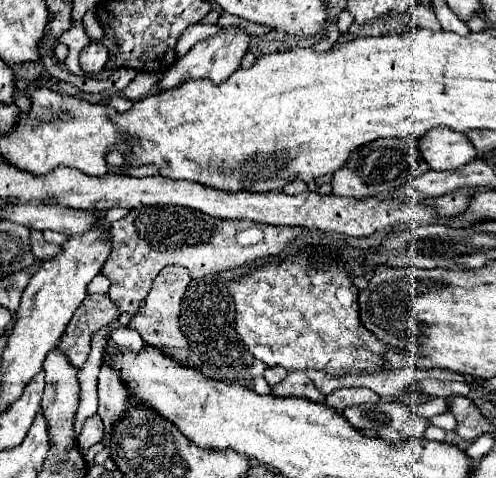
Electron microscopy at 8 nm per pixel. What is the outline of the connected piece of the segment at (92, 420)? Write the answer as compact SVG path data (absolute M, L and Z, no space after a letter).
M92 415L84 421L84 427L82 427L82 433L78 435L78 447L82 451L82 455L86 455L86 451L102 441L102 435L104 435L104 425L102 425L102 419L100 415Z

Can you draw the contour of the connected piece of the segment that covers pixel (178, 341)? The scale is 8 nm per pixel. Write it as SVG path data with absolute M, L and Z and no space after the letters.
M170 265L170 267L164 267L156 279L152 281L152 289L146 297L146 305L136 313L132 315L128 327L138 331L140 337L148 343L148 345L154 345L154 347L188 347L188 339L186 335L182 333L180 329L180 323L178 323L178 317L180 317L180 303L182 303L182 295L186 291L190 283L190 275L184 267L180 265Z

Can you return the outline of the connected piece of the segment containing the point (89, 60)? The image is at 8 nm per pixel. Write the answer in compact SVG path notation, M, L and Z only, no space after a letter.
M94 41L80 51L80 67L84 73L98 73L108 61L108 49L102 41Z

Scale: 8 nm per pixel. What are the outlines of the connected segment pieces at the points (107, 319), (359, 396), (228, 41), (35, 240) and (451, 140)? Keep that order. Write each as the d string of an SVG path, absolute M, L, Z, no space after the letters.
M88 295L82 301L82 305L76 309L74 317L70 319L58 343L60 353L64 353L76 369L82 369L90 353L92 335L100 327L110 325L112 319L116 319L116 315L118 315L118 309L108 295Z
M336 389L334 393L330 393L326 397L326 405L336 409L336 411L344 411L346 407L352 407L352 405L362 405L362 403L376 403L380 397L370 391L370 389Z
M226 27L216 37L196 43L196 47L192 47L184 57L180 57L168 71L164 71L162 79L158 81L158 89L168 91L190 79L210 79L212 83L222 83L230 77L230 73L240 67L240 59L244 57L248 45L250 35L246 31L242 31L240 27Z
M30 231L30 249L32 249L34 257L36 257L36 259L40 259L40 261L54 257L54 255L56 255L56 251L60 253L60 247L58 247L58 245L54 245L54 243L44 241L44 237L42 237L42 233L40 233L40 231Z
M434 127L432 131L424 133L418 139L416 147L430 169L436 171L462 167L476 157L476 149L472 143L468 143L468 137L448 127Z

